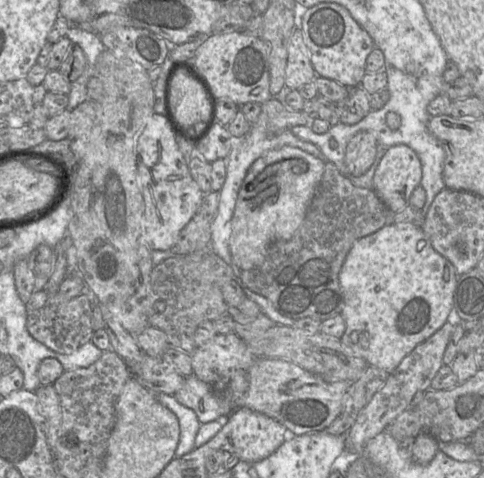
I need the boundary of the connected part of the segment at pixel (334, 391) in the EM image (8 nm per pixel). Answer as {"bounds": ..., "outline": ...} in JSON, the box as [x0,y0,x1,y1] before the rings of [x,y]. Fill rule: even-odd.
{"bounds":[237,357,349,435],"outline":[[[256,357],[248,372],[248,388],[238,399],[237,408],[247,407],[262,413],[284,425],[289,434],[303,435],[325,430],[337,418],[349,386],[345,381],[327,381],[286,358]]]}

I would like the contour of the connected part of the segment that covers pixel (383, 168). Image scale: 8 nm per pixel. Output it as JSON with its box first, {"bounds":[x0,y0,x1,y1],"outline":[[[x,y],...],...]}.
{"bounds":[373,145,422,212],"outline":[[[407,145],[389,147],[373,176],[373,189],[392,212],[409,205],[412,192],[421,186],[422,166],[418,155]]]}

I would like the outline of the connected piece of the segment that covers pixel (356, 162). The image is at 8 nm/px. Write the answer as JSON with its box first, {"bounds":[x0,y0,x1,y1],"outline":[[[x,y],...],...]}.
{"bounds":[345,131,377,176],"outline":[[[360,131],[349,141],[345,151],[345,164],[349,174],[360,176],[373,164],[377,154],[377,140],[367,131]]]}

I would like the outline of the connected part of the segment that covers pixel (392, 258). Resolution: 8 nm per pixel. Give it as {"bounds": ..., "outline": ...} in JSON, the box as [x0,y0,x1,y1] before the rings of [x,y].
{"bounds":[339,223,456,372],"outline":[[[390,223],[358,239],[348,252],[339,274],[344,298],[341,315],[346,324],[342,344],[365,359],[369,366],[393,372],[406,355],[447,322],[453,308],[456,280],[453,264],[434,250],[420,225]]]}

